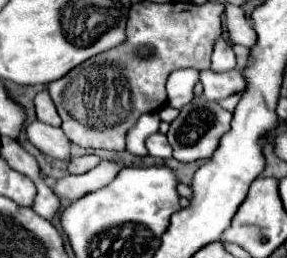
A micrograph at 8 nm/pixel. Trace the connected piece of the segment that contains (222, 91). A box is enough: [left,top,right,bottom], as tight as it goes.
[201,69,245,101]

